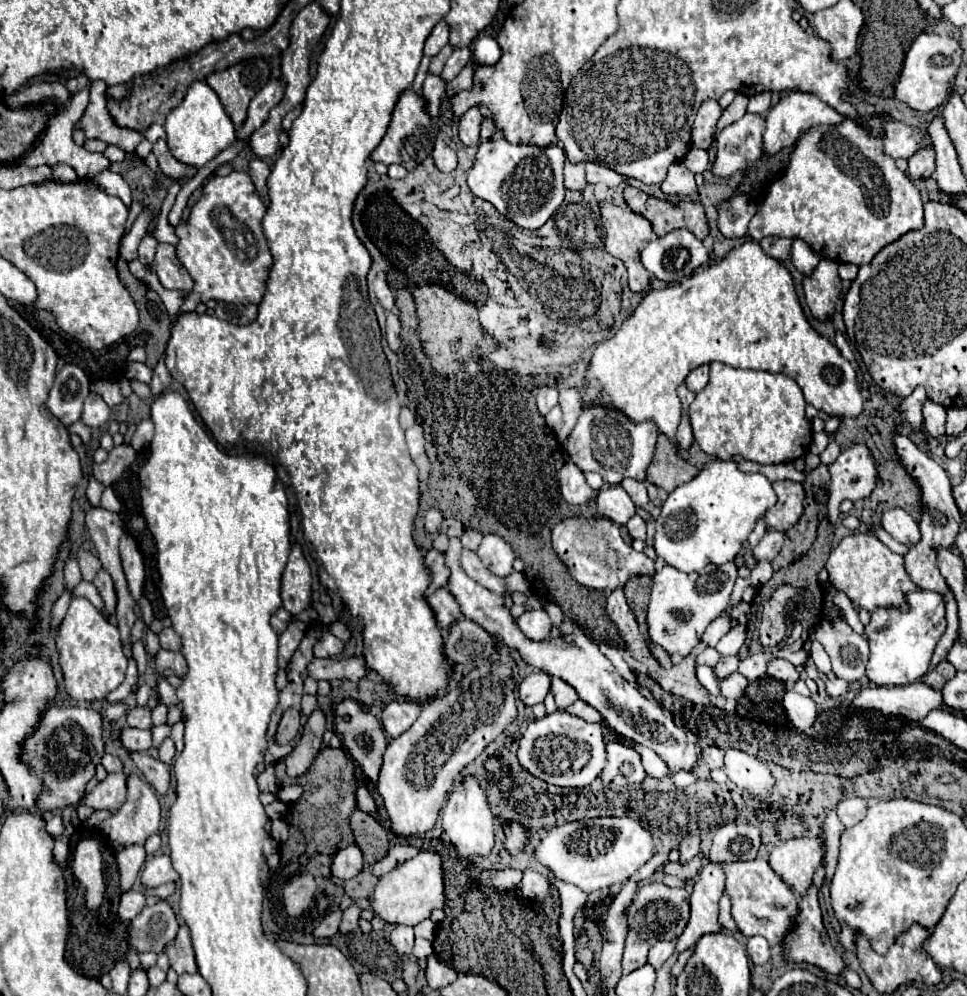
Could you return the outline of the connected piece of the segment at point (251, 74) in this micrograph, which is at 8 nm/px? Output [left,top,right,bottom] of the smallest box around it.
[207,59,269,127]

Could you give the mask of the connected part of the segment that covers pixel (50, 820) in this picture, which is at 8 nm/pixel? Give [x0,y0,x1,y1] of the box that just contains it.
[45,813,63,837]

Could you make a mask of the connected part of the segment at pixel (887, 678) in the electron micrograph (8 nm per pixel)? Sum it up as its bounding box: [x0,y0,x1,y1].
[865,591,947,685]

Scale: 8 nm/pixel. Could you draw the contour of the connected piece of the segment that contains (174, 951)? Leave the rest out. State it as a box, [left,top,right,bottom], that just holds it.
[167,925,197,975]

